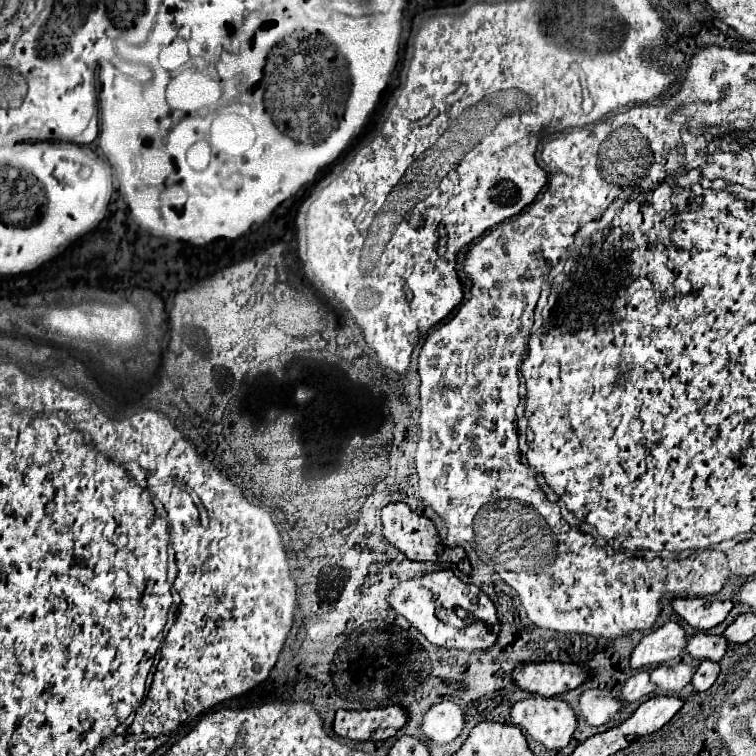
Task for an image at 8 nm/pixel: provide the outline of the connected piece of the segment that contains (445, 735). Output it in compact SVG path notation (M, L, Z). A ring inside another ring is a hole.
M451 701L431 705L425 711L423 723L419 729L427 739L431 739L437 745L449 743L463 729L463 711Z

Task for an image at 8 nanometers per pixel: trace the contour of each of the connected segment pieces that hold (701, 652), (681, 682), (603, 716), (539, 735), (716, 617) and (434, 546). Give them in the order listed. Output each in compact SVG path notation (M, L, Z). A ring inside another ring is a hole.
M697 633L687 641L685 651L693 659L711 659L719 661L725 655L727 641L721 635L707 635L707 633Z
M685 663L659 665L649 671L651 681L659 687L659 691L667 695L675 695L677 691L681 691L691 681L691 675L693 675L693 669Z
M587 689L579 697L579 709L589 725L603 725L619 713L621 701L605 689Z
M531 697L511 707L511 723L547 749L563 749L577 725L573 709L557 697Z
M673 599L671 601L673 613L683 619L689 627L699 631L709 631L711 627L719 625L727 613L731 611L731 601L719 601L719 599Z
M389 503L381 509L381 521L383 521L383 535L385 539L395 545L399 551L403 551L409 559L415 559L415 561L439 561L439 563L455 563L463 573L469 573L471 571L471 565L469 565L469 559L463 551L463 547L447 547L443 545L435 525L423 517L423 515L417 515L415 511L409 509L407 503Z

